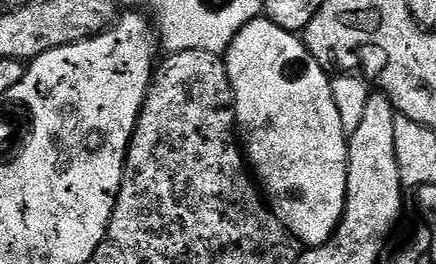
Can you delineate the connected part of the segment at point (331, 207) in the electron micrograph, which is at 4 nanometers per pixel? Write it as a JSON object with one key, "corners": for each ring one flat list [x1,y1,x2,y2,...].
{"corners":[[265,16,250,20,234,36,234,40,228,46,224,67,228,70,228,79,232,85,232,100,236,108,236,125,238,127,238,138,242,143,242,149,247,165,266,199,272,215,284,225,285,230,297,243,305,242,305,247,323,246,332,233,336,230,336,225,342,220,344,215,344,205,346,204,346,180,348,179,348,135,342,128,342,120,338,117,338,104,334,104,334,92,332,91,332,78,325,67,318,65,310,56,310,52,305,48,303,41,295,33,277,26]]}

